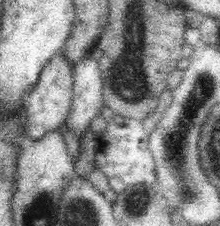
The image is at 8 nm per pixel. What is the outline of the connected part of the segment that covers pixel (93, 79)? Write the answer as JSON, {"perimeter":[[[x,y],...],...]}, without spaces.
{"perimeter":[[[92,54],[82,58],[73,69],[72,106],[65,124],[70,134],[80,138],[88,130],[90,122],[100,116],[100,110],[105,106],[102,74]]]}

